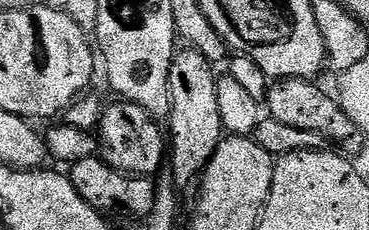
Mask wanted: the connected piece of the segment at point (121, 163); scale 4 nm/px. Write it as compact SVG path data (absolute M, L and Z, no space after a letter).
M115 102L103 109L97 129L97 148L110 168L126 172L128 176L154 177L164 167L169 144L165 132L159 129L160 121L136 104Z

